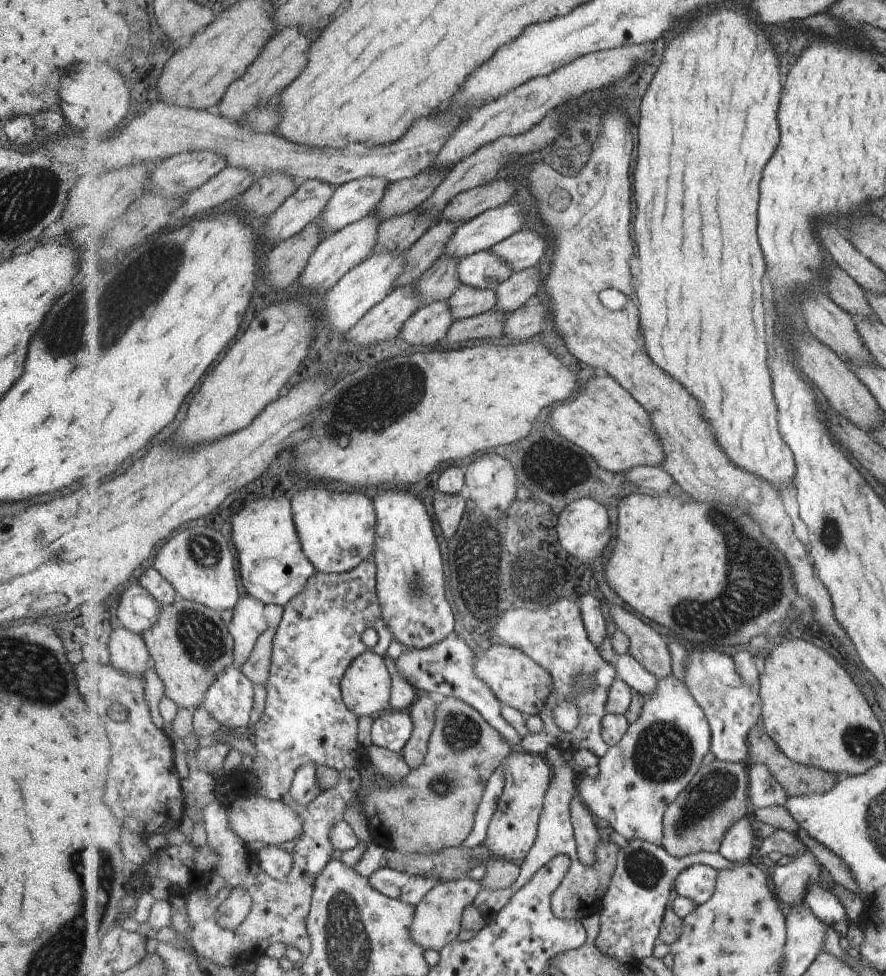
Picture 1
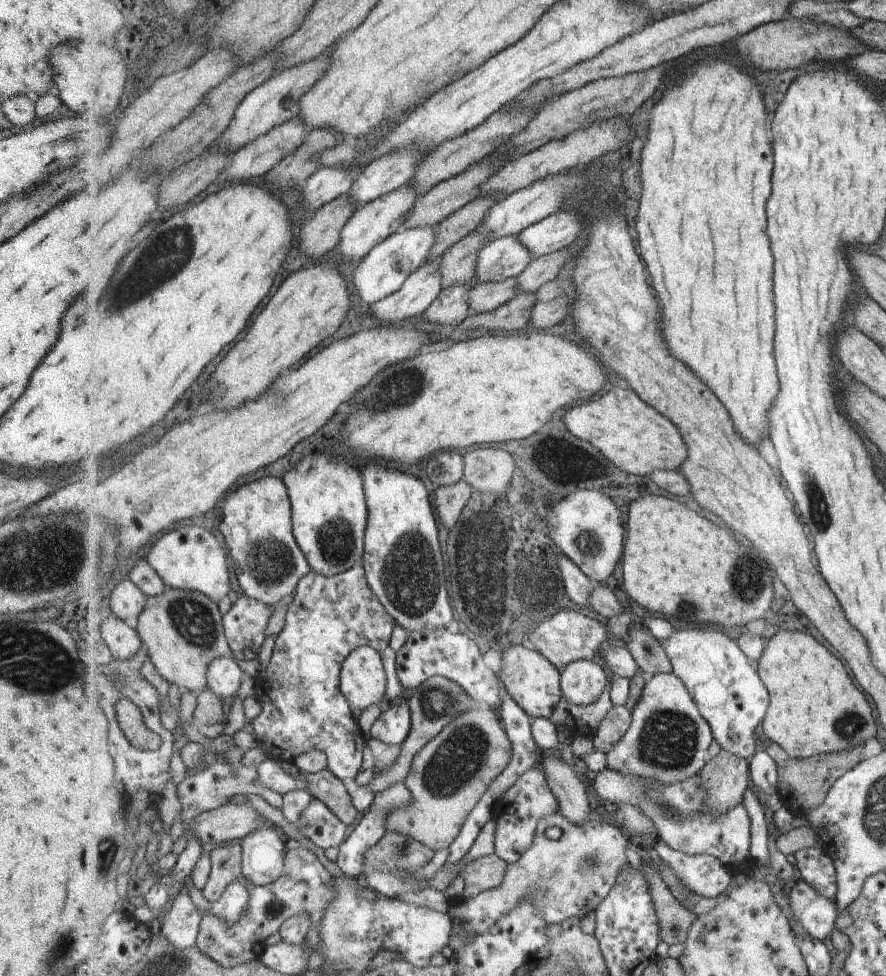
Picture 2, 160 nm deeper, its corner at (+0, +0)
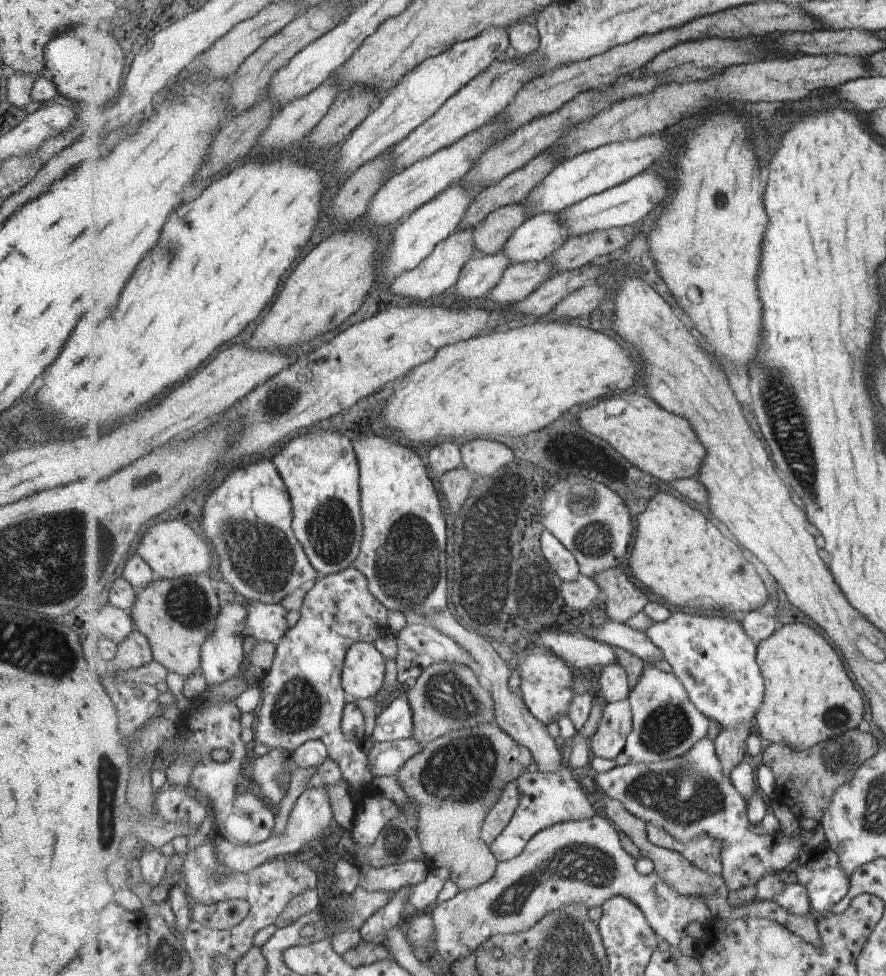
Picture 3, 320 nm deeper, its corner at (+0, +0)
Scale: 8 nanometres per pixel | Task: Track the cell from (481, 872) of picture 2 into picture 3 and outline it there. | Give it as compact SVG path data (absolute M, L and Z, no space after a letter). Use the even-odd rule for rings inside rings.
M496 722L445 734L415 754L396 775L404 793L417 802L416 825L422 851L432 869L447 866L460 891L492 880L500 861L481 836L490 811L505 788L527 772L533 755Z

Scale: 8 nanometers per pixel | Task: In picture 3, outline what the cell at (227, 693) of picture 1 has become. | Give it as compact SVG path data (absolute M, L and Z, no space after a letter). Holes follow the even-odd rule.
M239 602L222 603L222 613L219 614L218 629L210 640L206 642L202 650L201 674L209 685L218 685L239 673L243 666L245 650L243 639L247 628L246 605Z

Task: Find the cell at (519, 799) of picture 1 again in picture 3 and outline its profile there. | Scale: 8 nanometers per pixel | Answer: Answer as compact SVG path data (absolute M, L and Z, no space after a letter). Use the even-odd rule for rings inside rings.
M561 768L557 772L526 772L518 780L519 807L513 816L509 826L497 838L491 847L495 858L501 861L509 861L520 856L527 848L527 844L539 832L555 826L555 824L582 821L595 817L593 802L589 802L589 796L585 794L587 782L571 768Z

